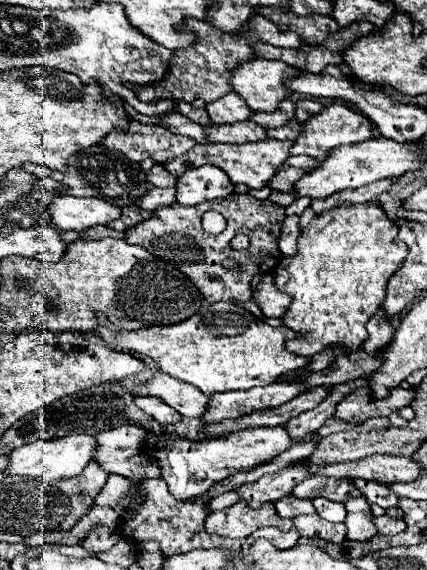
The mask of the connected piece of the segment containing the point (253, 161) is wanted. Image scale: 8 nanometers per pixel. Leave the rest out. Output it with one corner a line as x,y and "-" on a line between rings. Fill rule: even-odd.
266,138
264,142
246,142
246,144
208,144
208,146
196,144
192,150
182,154
182,158
172,158
164,166
172,174
182,176
192,166
198,168
204,164
212,164
212,166
222,168
230,176
232,184
246,184
248,188
266,188
270,184
270,178
274,178
274,174
278,174
278,170
290,156
290,146
294,146
294,142
272,140
272,138

